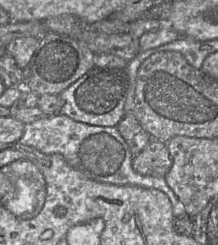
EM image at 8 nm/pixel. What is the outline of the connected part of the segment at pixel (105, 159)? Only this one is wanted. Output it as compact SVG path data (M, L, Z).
M58 113L26 123L24 133L18 142L31 146L44 154L60 154L71 167L92 180L114 185L133 185L157 189L166 194L170 202L173 203L170 195L174 192L164 177L141 175L133 169L133 156L129 146L115 126L91 125Z

